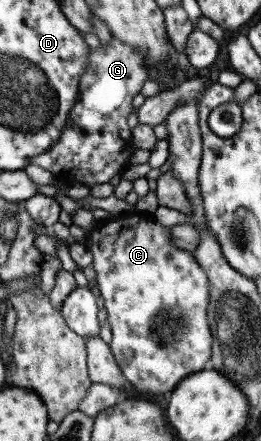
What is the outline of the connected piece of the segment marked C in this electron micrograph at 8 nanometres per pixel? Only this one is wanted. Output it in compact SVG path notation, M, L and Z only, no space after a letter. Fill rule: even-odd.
M127 213L98 222L83 237L83 246L92 254L96 294L102 297L111 331L108 344L122 376L140 392L169 394L188 373L202 371L210 360L212 334L206 317L209 287L206 274L191 252L173 246L169 227L158 224L152 216Z

